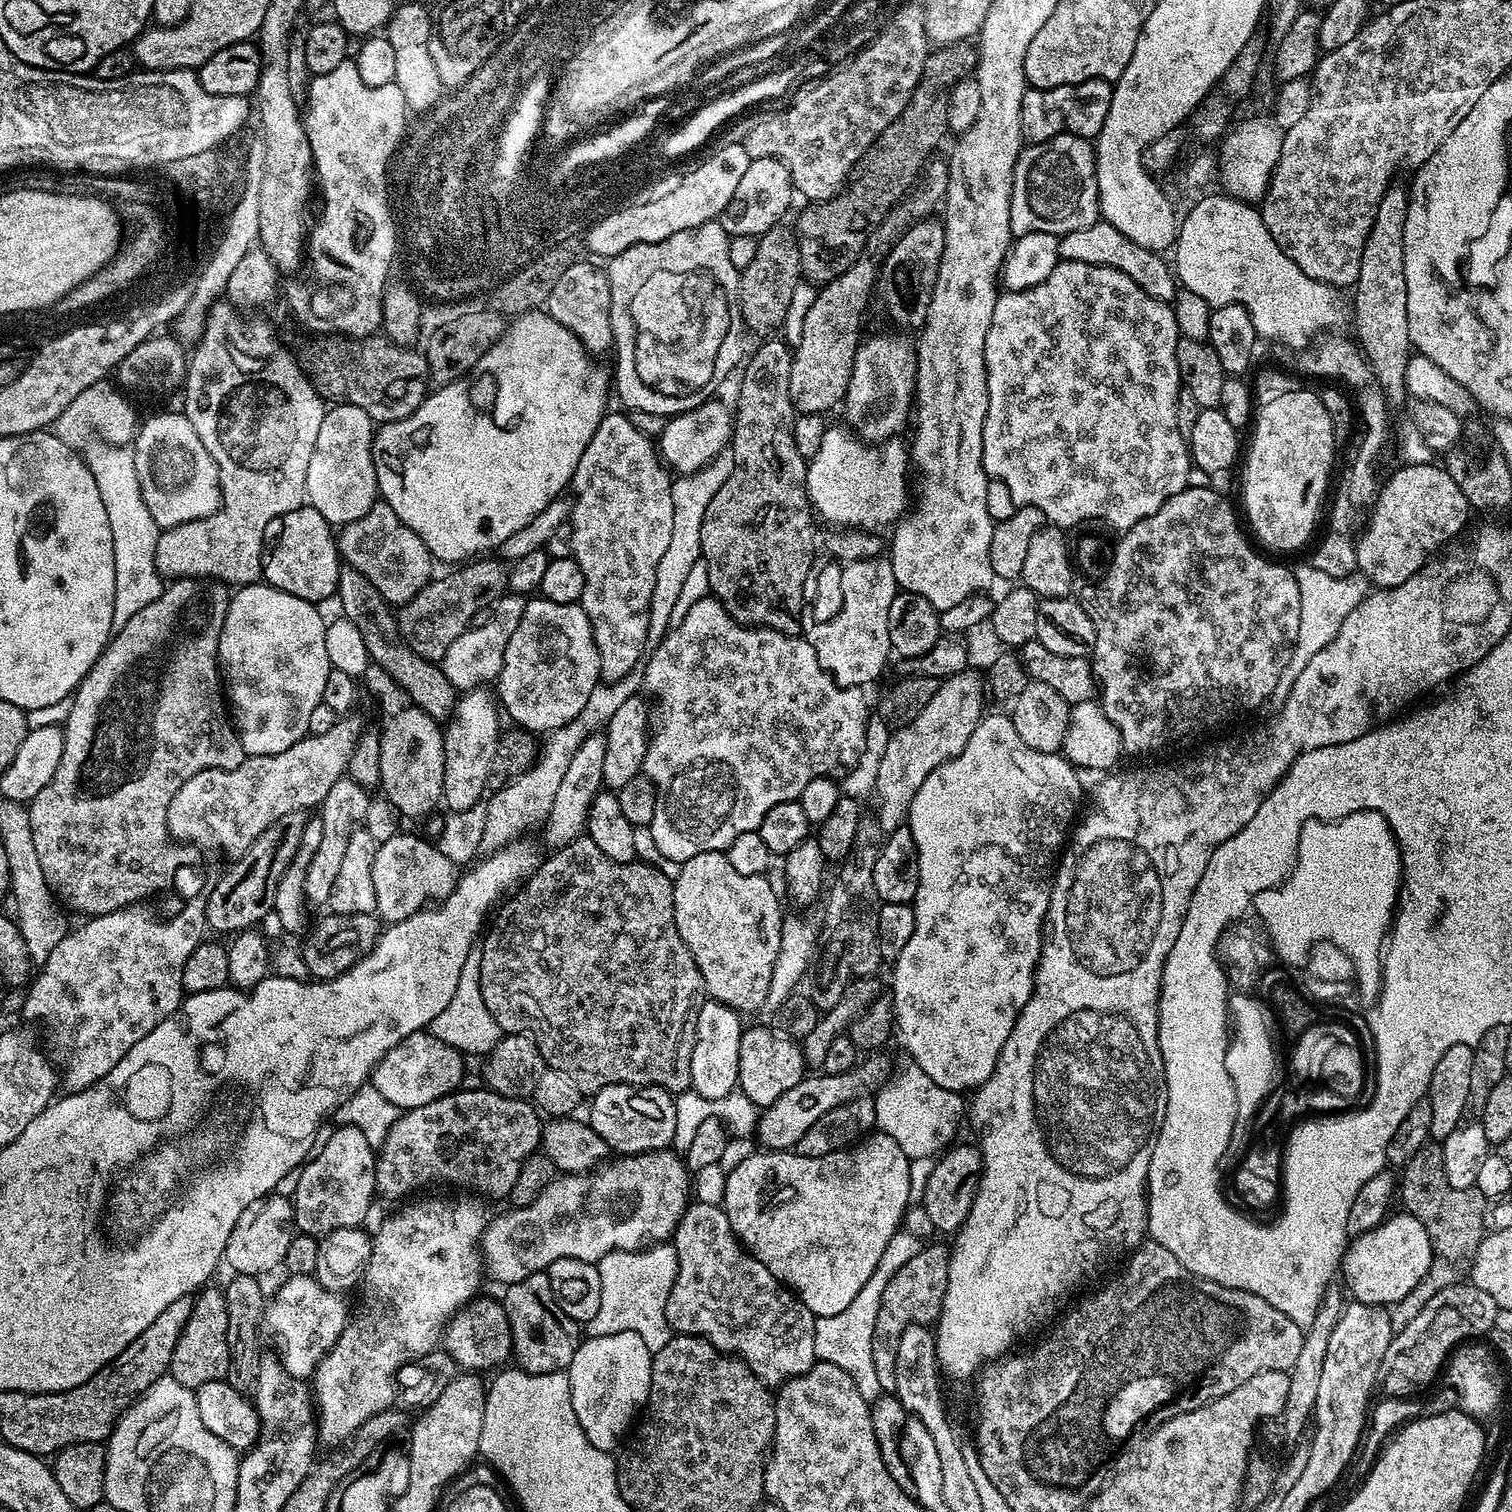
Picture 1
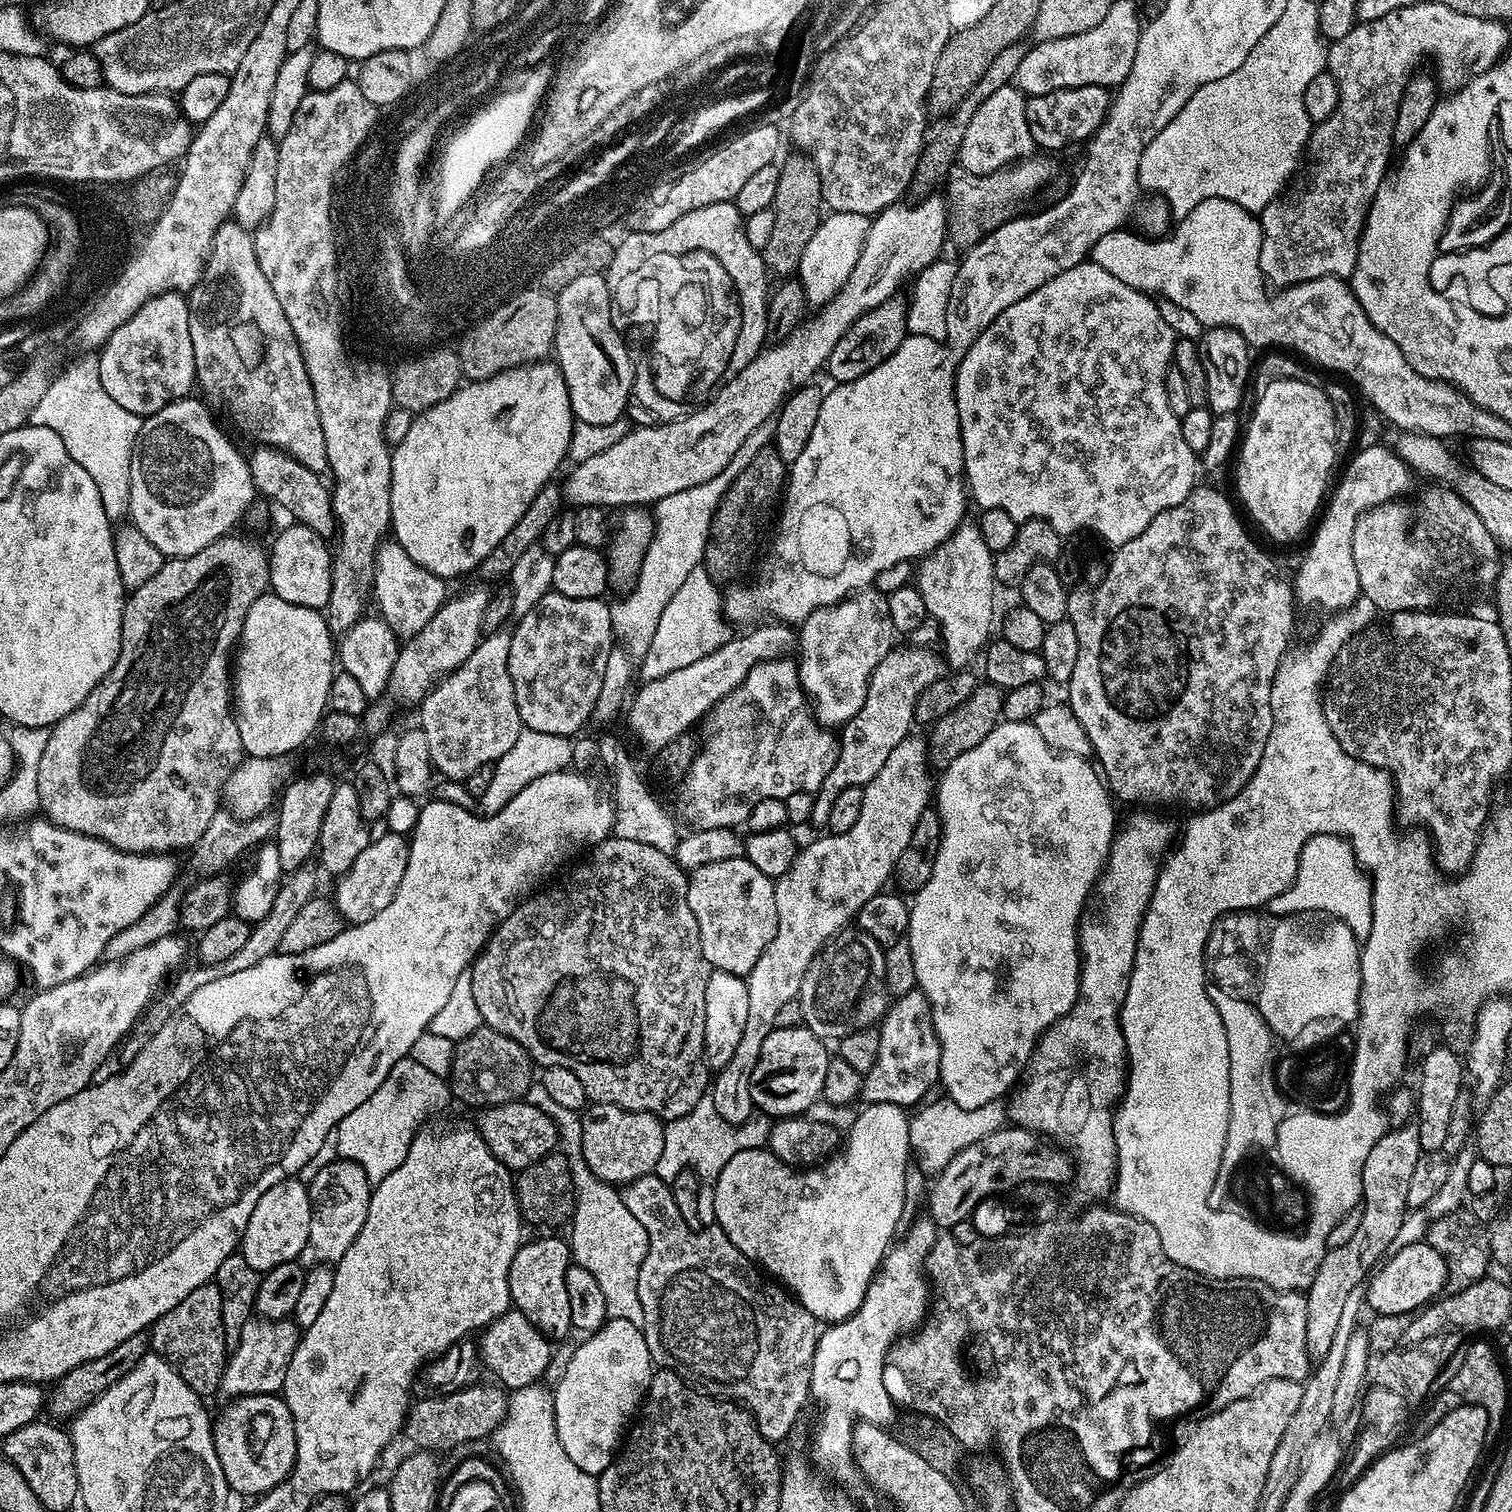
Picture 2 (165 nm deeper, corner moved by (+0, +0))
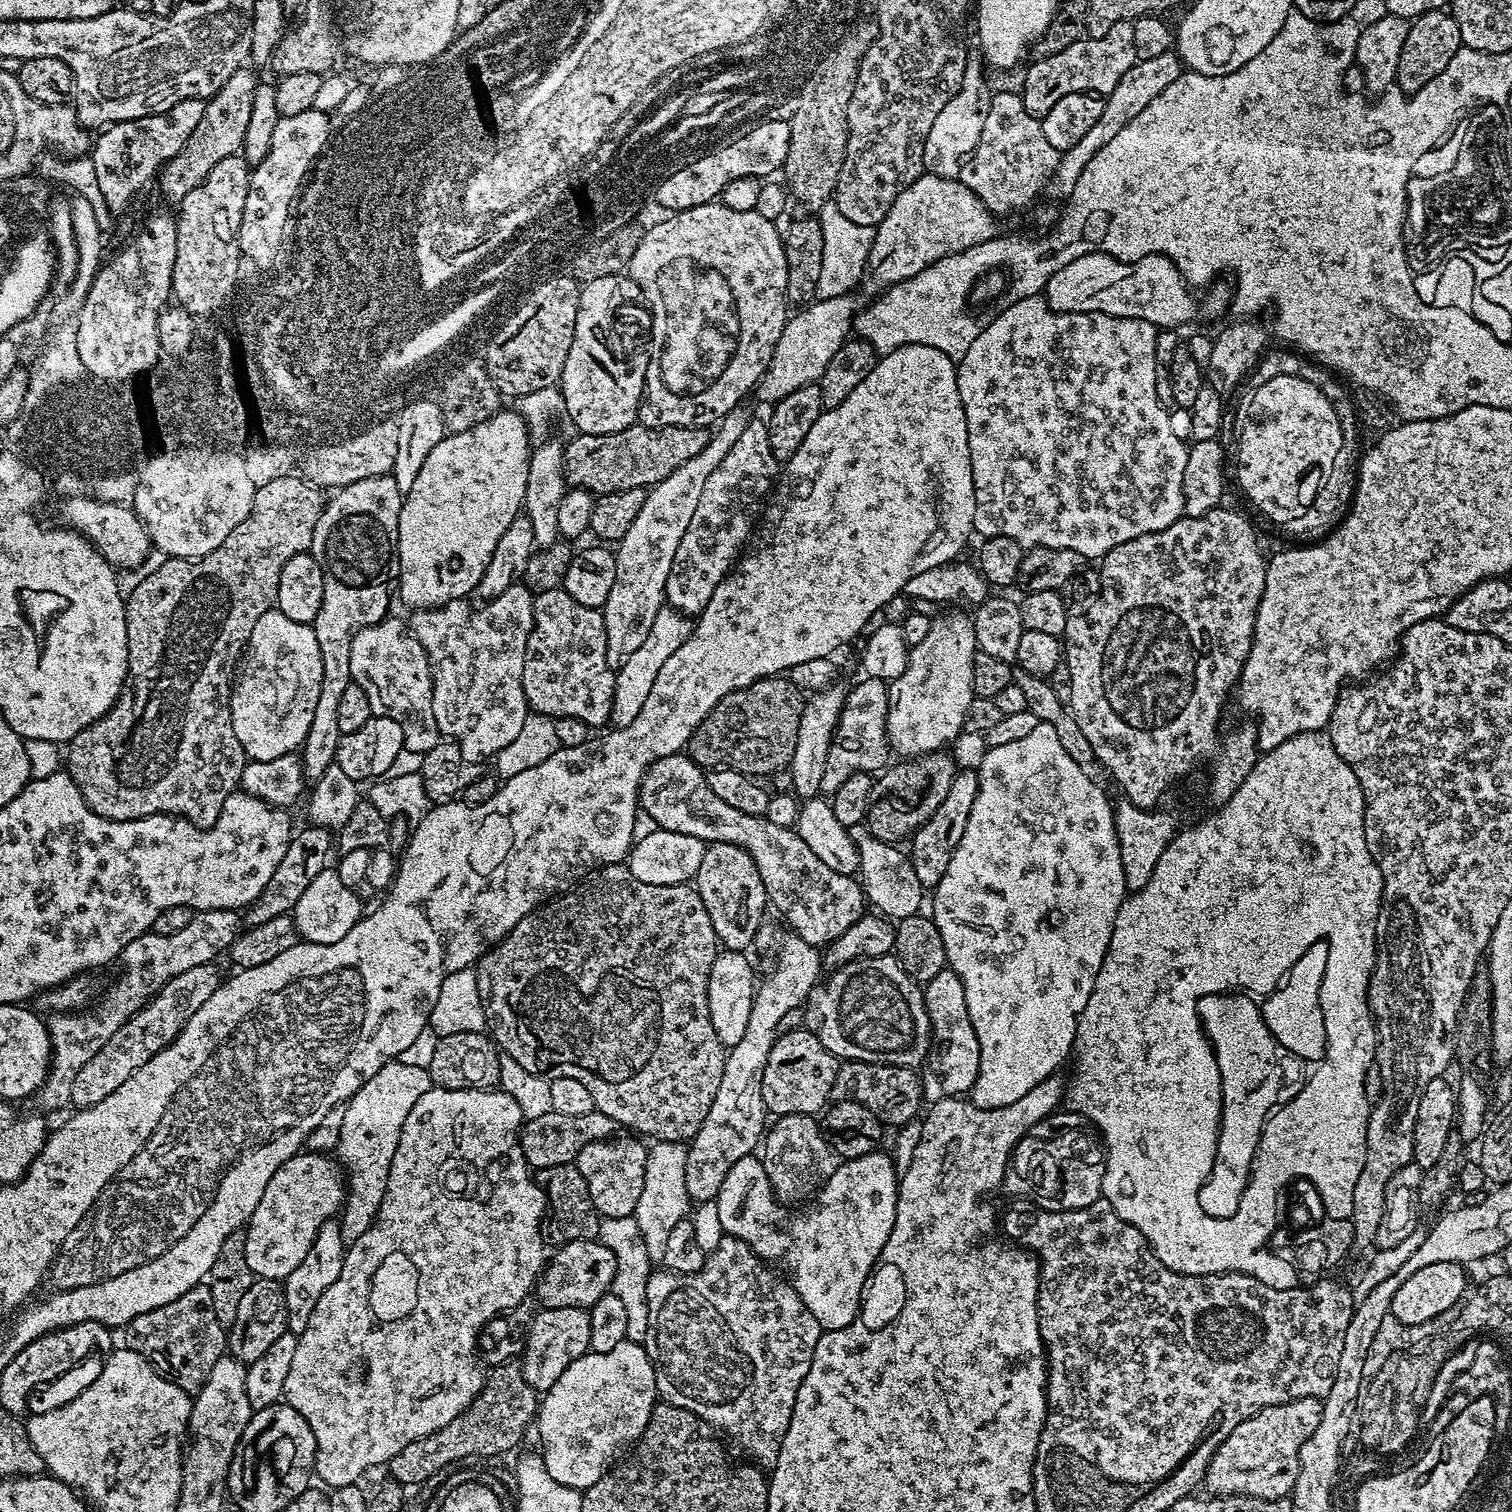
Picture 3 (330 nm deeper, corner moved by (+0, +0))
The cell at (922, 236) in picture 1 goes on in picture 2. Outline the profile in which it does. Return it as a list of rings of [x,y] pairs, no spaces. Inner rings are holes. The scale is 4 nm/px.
[[[893,298],[882,302],[874,310],[867,312],[838,338],[838,346],[830,354],[826,365],[826,372],[833,376],[836,384],[848,384],[851,380],[862,378],[862,374],[870,374],[886,358],[895,356],[901,351],[908,330],[908,306],[900,298]]]

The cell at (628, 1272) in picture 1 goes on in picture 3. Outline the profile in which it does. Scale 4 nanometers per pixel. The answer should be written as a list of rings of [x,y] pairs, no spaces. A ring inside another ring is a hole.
[[[635,1216],[626,1218],[603,1217],[600,1221],[600,1235],[598,1237],[610,1250],[614,1250],[614,1262],[616,1273],[610,1291],[618,1294],[618,1299],[626,1310],[627,1339],[635,1344],[644,1344],[648,1338],[648,1323],[650,1322],[650,1310],[646,1302],[646,1286],[648,1278],[654,1271],[654,1263],[648,1257],[646,1242],[643,1241],[642,1231],[639,1230]]]

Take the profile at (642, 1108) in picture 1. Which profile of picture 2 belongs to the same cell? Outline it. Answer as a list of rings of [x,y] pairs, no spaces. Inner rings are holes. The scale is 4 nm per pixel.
[[[589,1103],[582,1112],[582,1154],[599,1180],[613,1186],[631,1184],[643,1176],[655,1173],[656,1163],[662,1155],[665,1121],[649,1112],[626,1110],[613,1104]]]

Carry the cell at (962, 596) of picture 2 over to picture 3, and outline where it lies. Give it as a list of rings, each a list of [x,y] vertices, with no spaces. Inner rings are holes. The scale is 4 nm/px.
[[[968,612],[937,615],[924,637],[911,645],[906,670],[888,684],[886,730],[893,753],[915,758],[938,752],[964,732],[964,719],[974,695],[974,658],[978,651],[972,619]]]

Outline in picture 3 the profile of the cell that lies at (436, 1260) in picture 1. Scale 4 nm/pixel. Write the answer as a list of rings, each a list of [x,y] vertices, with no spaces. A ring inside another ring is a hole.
[[[433,1086],[422,1098],[418,1098],[414,1110],[402,1126],[402,1138],[398,1138],[398,1150],[394,1150],[394,1162],[390,1162],[390,1178],[386,1182],[386,1194],[378,1210],[375,1222],[358,1238],[358,1242],[347,1245],[342,1262],[342,1274],[338,1274],[334,1286],[318,1298],[306,1330],[295,1337],[296,1349],[288,1360],[288,1369],[284,1372],[283,1399],[314,1430],[316,1439],[315,1475],[328,1483],[329,1489],[341,1488],[347,1484],[357,1483],[363,1472],[371,1468],[387,1465],[389,1460],[398,1454],[410,1442],[426,1438],[442,1426],[450,1426],[458,1414],[465,1412],[476,1400],[476,1395],[484,1389],[486,1368],[477,1349],[477,1340],[484,1324],[496,1316],[511,1313],[535,1289],[540,1273],[546,1263],[546,1241],[542,1231],[542,1221],[546,1216],[544,1192],[536,1185],[533,1173],[522,1154],[518,1143],[518,1133],[526,1117],[522,1106],[512,1093],[493,1088],[444,1089]]]

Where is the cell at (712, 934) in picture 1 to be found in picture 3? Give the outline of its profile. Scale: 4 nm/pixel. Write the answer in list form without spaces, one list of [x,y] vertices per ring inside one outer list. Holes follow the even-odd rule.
[[[708,844],[694,887],[702,898],[702,906],[706,906],[706,914],[710,914],[710,926],[714,926],[717,941],[730,952],[748,950],[764,920],[764,908],[769,907],[754,858],[734,844]]]

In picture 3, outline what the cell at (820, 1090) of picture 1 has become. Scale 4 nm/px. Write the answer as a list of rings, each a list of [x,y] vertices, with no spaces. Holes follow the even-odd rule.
[[[949,967],[923,985],[926,1014],[932,1023],[932,1035],[936,1041],[929,1051],[927,1060],[919,1073],[920,1090],[923,1099],[928,1102],[960,1098],[971,1093],[978,1076],[978,1036],[966,1010],[966,992],[962,990],[962,980]]]

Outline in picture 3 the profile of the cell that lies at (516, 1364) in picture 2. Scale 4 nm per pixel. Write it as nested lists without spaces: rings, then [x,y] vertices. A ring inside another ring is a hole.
[[[541,1307],[540,1313],[532,1320],[532,1325],[526,1328],[523,1337],[524,1349],[519,1365],[524,1371],[526,1382],[537,1394],[548,1392],[562,1378],[566,1366],[572,1360],[582,1358],[590,1350],[590,1318],[583,1308],[546,1308]]]

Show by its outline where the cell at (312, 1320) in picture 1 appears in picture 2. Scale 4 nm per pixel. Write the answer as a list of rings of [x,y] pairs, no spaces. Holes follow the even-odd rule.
[[[253,1318],[242,1328],[238,1346],[227,1357],[220,1379],[220,1392],[228,1398],[257,1396],[263,1392],[276,1394],[283,1389],[286,1370],[302,1335],[291,1319],[266,1320]]]

